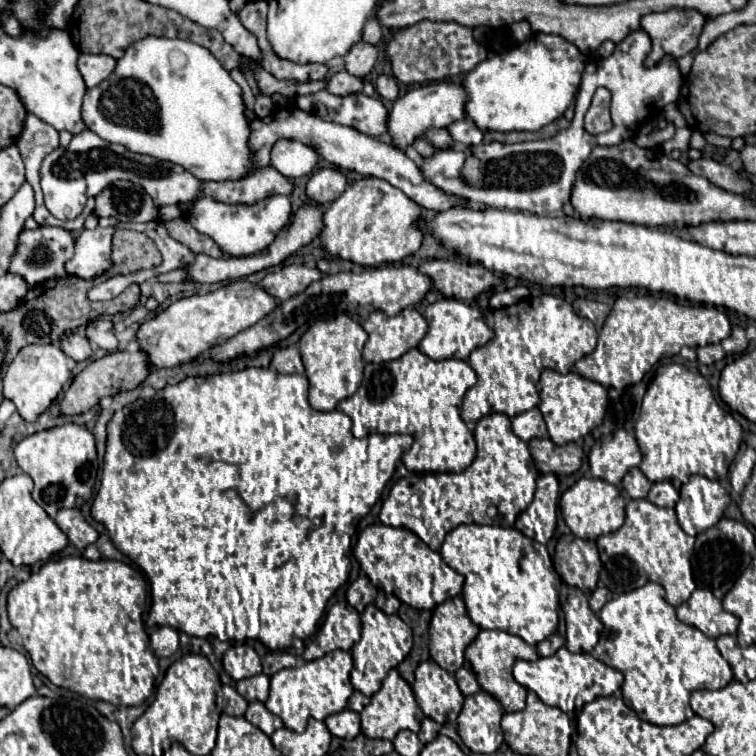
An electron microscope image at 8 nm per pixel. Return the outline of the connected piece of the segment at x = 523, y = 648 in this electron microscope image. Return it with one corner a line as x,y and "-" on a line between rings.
480,630
476,640
466,648
466,666
476,674
480,688
484,692
496,696
496,700
500,700
500,704
504,706
506,712
518,712
518,710
524,710
524,706
526,706
528,690
524,686
520,686
512,676
512,666
518,658
520,660
538,660
540,656
534,646
530,646
524,640
520,640
518,636
512,636
502,630

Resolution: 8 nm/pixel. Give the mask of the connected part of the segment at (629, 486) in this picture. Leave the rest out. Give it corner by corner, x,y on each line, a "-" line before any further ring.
632,468
632,470
624,476
622,486
624,486
624,490
626,490
626,494
628,494
630,498
646,498
648,492
650,492
652,482
640,472
640,468

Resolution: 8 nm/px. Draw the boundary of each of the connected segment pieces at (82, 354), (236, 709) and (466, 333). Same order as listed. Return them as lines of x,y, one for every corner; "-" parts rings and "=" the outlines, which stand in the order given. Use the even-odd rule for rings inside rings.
64,334
62,336
62,352
66,356
70,356
72,360
80,362
80,360
88,360
92,350
90,350
90,342
84,334
=
224,686
224,698
228,700
228,706
224,708
224,712
228,716
244,716
244,712
248,708
248,702
236,692
234,686
=
438,300
426,308
424,318
430,328
428,328
426,336
422,338
418,350
432,360
448,360
448,358
466,360
474,348
488,344
494,336
492,330
486,326
480,310
466,306
460,300

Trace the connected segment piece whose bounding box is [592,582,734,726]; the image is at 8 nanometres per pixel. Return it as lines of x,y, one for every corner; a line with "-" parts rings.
648,582
642,588
626,592
604,604
604,608
600,610
600,620
604,624
604,634
600,634
600,640
592,650
592,656
596,656
600,662
624,674
624,684
622,684
624,702
644,722
656,726
682,724
684,720
690,718
688,702
694,690
702,690
702,688
720,690
734,680
732,668
718,652
716,642
706,634
702,634
698,628
680,622
676,618
676,610
664,600
664,588
656,582

